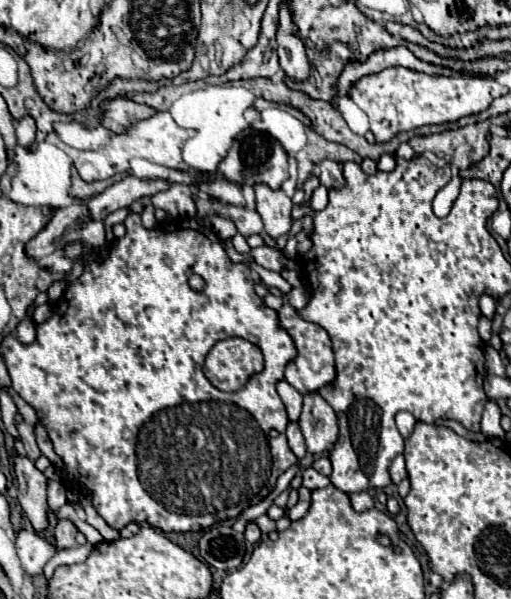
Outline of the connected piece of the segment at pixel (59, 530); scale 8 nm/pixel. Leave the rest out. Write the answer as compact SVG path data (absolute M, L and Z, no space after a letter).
M59 519L57 527L55 527L55 545L57 549L67 549L75 545L75 535L77 535L77 527L69 521L69 519Z

